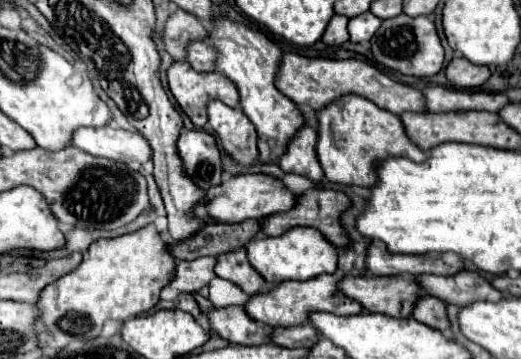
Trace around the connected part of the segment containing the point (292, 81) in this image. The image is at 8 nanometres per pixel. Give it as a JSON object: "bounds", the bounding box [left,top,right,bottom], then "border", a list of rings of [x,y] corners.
{"bounds":[274,53,424,115],"border":[[[284,53],[274,83],[296,105],[314,105],[314,111],[322,109],[324,105],[346,93],[366,97],[372,103],[376,103],[380,109],[392,111],[396,115],[404,111],[424,111],[424,97],[418,89],[404,83],[396,83],[374,65],[368,65],[358,59],[346,59],[346,61],[310,59],[296,53]]]}

